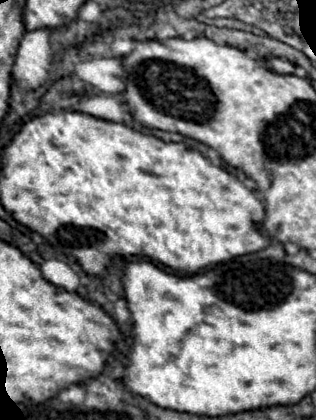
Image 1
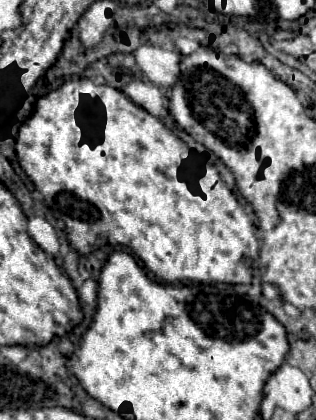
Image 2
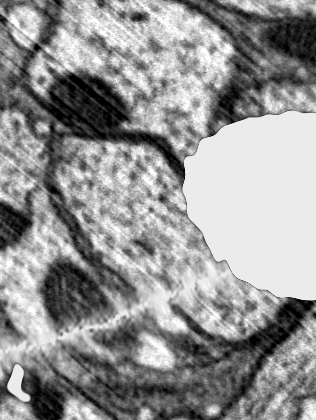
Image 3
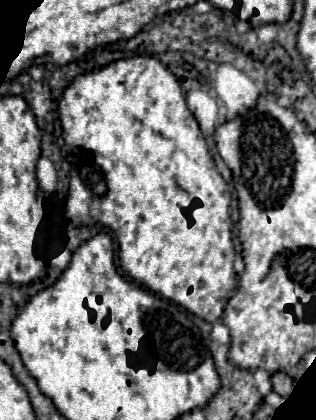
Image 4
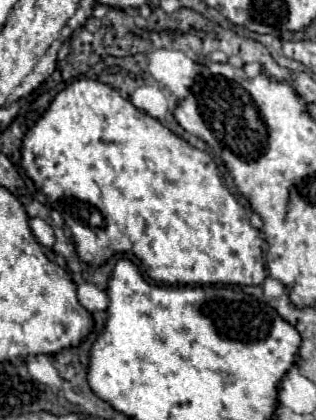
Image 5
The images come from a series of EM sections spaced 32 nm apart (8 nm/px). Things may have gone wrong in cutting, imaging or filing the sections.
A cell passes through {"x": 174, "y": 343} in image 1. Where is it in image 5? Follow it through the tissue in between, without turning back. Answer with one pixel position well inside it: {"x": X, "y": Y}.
{"x": 205, "y": 366}

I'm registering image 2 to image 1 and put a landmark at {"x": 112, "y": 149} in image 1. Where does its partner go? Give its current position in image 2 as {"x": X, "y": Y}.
{"x": 137, "y": 137}

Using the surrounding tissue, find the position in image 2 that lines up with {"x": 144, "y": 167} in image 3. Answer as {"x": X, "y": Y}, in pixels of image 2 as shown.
{"x": 168, "y": 255}

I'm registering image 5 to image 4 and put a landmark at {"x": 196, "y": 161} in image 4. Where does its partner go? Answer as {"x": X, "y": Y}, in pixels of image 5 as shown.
{"x": 168, "y": 149}

